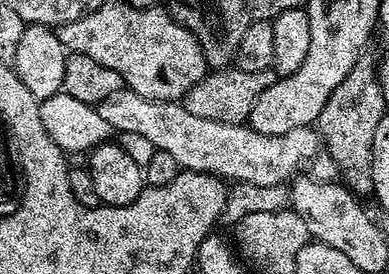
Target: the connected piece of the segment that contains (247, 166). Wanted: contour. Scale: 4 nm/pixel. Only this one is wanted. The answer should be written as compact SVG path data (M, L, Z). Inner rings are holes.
M125 86L116 94L104 98L96 107L115 133L127 132L147 137L155 148L168 150L168 154L176 158L179 169L211 172L226 182L252 182L252 186L285 185L291 177L305 169L302 168L305 164L312 163L324 152L322 137L313 127L288 130L288 134L279 136L265 136L245 123L229 124L212 122L212 118L196 118L196 114L188 114L180 102L149 100Z

